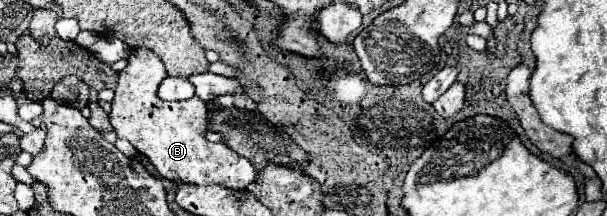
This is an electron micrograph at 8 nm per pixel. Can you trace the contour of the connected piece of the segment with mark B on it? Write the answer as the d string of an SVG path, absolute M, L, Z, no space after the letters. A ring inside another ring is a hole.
M136 47L128 57L126 69L120 73L116 95L112 99L110 123L118 139L128 139L142 155L146 155L156 171L176 183L224 185L230 189L246 189L254 183L256 171L246 157L240 157L226 143L210 143L204 135L208 127L206 103L198 97L190 101L168 103L156 95L158 83L168 77L160 57L148 47Z

